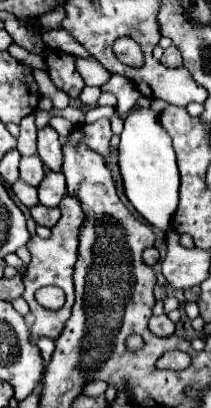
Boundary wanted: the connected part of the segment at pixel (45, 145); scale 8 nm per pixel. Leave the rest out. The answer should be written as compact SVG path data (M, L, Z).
M50 126L38 130L38 156L42 158L42 162L46 164L48 170L60 172L60 168L62 168L62 144L60 144L58 132Z

